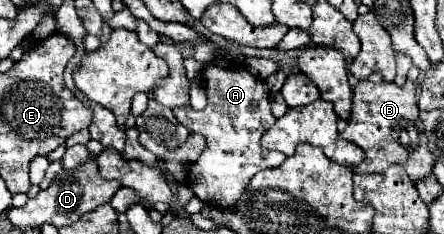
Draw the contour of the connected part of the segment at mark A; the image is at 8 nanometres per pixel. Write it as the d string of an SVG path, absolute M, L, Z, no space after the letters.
M213 60L205 64L201 82L207 94L207 106L199 112L193 108L173 110L179 124L183 124L191 134L205 136L207 142L197 162L187 168L185 182L203 204L231 208L259 170L283 164L285 156L281 152L263 150L259 146L259 138L275 124L277 118L271 112L267 84L255 78L241 62L227 64L227 60Z

